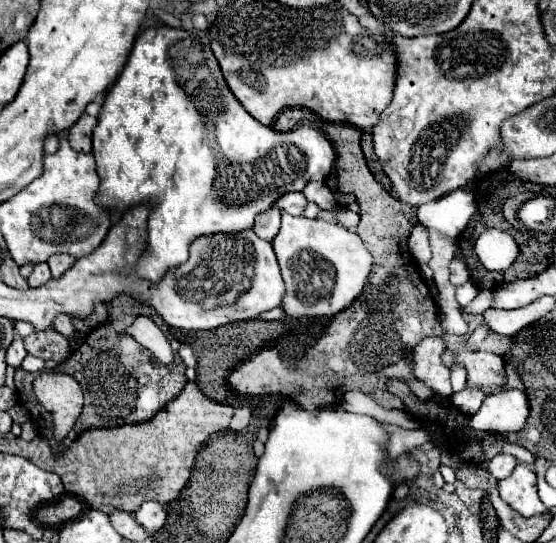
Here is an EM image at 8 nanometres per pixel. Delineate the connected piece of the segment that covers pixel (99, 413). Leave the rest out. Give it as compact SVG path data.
M119 295L111 301L109 309L109 323L103 323L95 331L89 333L87 341L61 365L57 365L57 373L71 375L85 393L85 407L79 417L79 431L71 431L69 437L63 441L67 447L81 431L91 427L115 427L125 423L143 423L151 419L159 409L163 409L171 399L175 399L187 383L185 377L185 363L179 359L177 351L173 351L175 361L171 365L155 363L149 349L141 347L127 331L129 321L135 321L139 315L153 319L163 331L169 327L163 319L145 303Z

